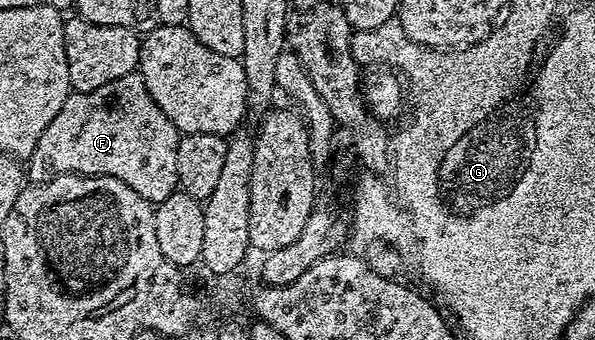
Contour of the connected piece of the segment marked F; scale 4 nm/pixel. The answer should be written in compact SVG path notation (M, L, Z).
M133 73L126 77L118 77L118 81L110 81L110 85L102 85L102 89L70 93L66 97L62 109L58 109L58 117L54 117L54 121L50 121L50 125L46 125L42 137L38 137L38 145L34 145L34 153L29 155L26 160L26 175L32 183L48 183L59 175L105 175L106 177L114 177L118 181L130 185L130 189L134 189L134 193L141 195L147 203L155 205L166 201L166 197L170 197L178 189L180 178L176 172L176 162L178 161L180 136L181 132L176 130L176 126L172 124L170 117L166 117L166 113L162 113L162 109L158 109L158 101L154 101L154 97L150 97L150 89L146 89L144 78L138 73Z

